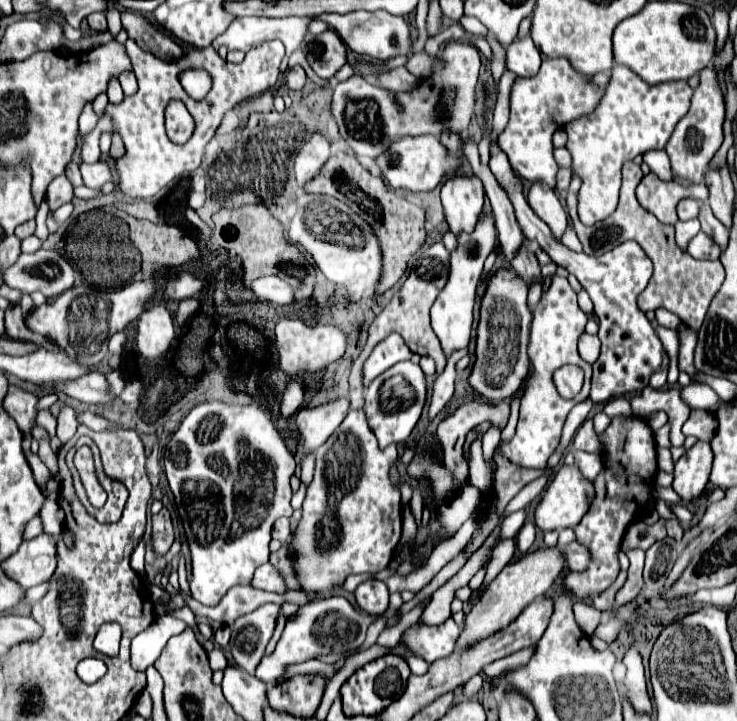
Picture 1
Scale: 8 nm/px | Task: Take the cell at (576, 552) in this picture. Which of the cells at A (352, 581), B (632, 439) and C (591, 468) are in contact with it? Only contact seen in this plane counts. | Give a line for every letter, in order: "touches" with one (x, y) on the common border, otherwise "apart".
A: apart
B: touches (590, 557)
C: apart

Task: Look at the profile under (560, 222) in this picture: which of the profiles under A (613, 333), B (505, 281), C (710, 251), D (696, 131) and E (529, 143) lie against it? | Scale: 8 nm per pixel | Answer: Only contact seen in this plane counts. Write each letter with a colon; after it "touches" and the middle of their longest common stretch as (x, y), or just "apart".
A: touches (541, 220)
B: apart
C: apart
D: apart
E: touches (545, 184)

